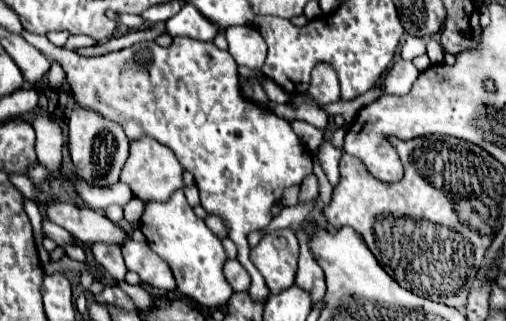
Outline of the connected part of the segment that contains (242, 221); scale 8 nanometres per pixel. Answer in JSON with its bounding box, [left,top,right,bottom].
[22,31,312,303]

